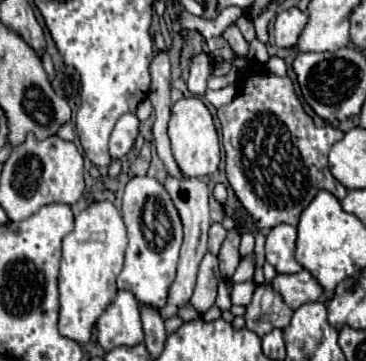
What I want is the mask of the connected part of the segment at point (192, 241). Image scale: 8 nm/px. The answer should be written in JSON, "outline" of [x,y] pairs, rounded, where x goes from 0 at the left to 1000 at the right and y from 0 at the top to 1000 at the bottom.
{"outline":[[[454,490],[448,518],[459,524],[492,601],[497,601],[497,623],[503,623],[503,673],[497,673],[497,695],[492,695],[492,723],[486,723],[486,751],[481,751],[481,773],[464,789],[459,806],[459,834],[443,856],[432,856],[443,884],[475,878],[486,867],[492,850],[503,850],[530,806],[536,789],[536,751],[541,734],[552,723],[552,712],[568,701],[568,629],[574,629],[574,579],[568,579],[568,540],[563,540],[563,507],[552,496],[525,496],[525,490],[497,490],[497,496],[475,496],[475,490]]]}

